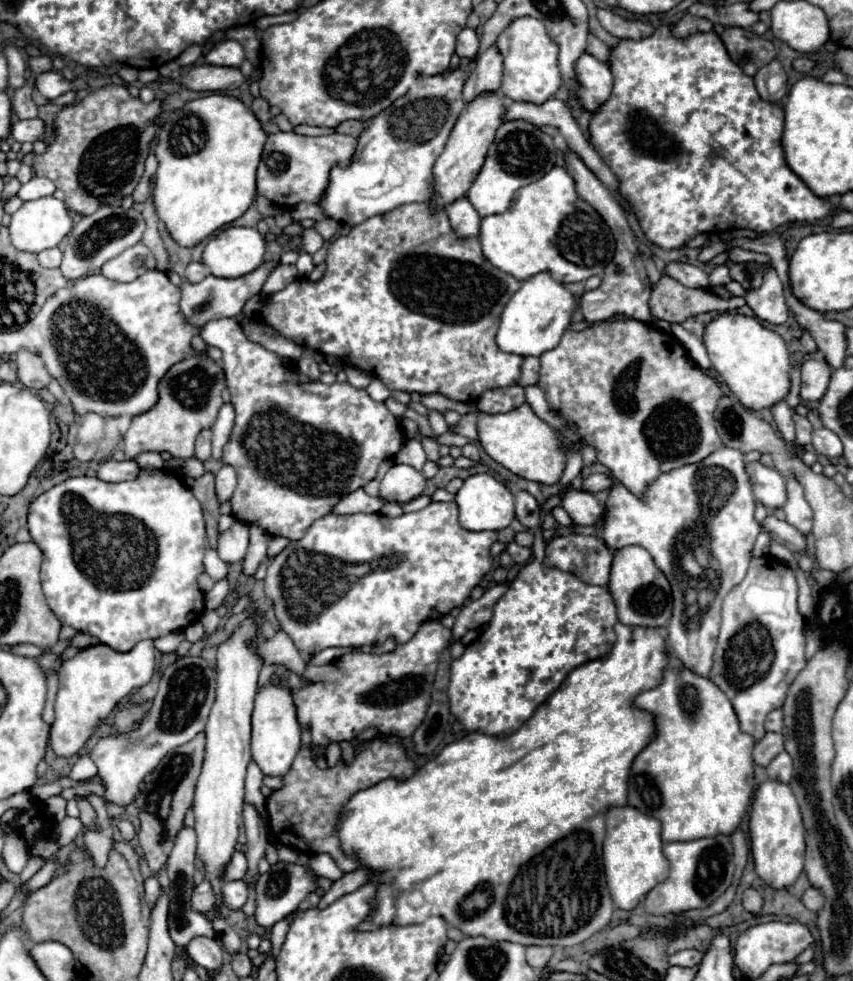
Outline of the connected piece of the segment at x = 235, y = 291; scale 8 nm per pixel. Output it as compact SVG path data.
M261 264L257 270L253 270L251 274L245 274L241 278L217 278L217 276L207 276L205 280L201 280L199 284L191 284L187 280L181 282L181 300L179 300L179 310L183 312L183 318L187 320L187 324L201 328L211 320L217 318L225 318L225 316L235 316L241 312L243 304L247 298L255 296L261 292L267 276L271 274L273 266L271 264Z

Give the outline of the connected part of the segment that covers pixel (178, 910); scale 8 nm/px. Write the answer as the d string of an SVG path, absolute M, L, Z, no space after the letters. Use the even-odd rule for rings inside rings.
M181 828L181 832L177 834L177 840L175 840L175 846L169 854L169 860L167 860L167 870L169 870L169 878L171 878L171 886L169 886L169 900L171 900L169 936L177 946L187 946L195 936L207 936L207 938L215 936L211 920L191 908L191 894L195 888L195 848L197 848L195 830Z

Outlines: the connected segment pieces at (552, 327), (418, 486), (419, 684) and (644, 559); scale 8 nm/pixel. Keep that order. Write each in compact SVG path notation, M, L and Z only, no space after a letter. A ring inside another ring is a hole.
M539 272L525 280L521 288L513 294L501 314L501 326L497 332L497 346L503 352L519 354L519 356L541 356L547 350L553 350L563 332L571 324L571 316L575 312L573 294L557 282L549 272Z
M393 464L385 478L381 480L381 490L379 496L389 502L399 502L405 504L417 496L423 494L427 480L423 474L411 466L405 464Z
M427 620L419 626L417 634L405 642L399 644L393 652L385 654L371 654L371 652L345 652L331 664L313 666L309 660L305 660L305 672L299 676L301 686L291 690L297 720L301 730L309 730L311 734L311 756L317 758L317 748L327 748L331 742L351 742L355 740L363 730L375 728L383 736L397 736L397 738L409 738L415 728L423 722L423 716L427 714L429 702L431 702L431 686L437 670L437 660L441 652L447 648L451 640L451 630L445 628L439 620Z
M627 546L615 550L613 562L611 562L611 580L609 580L609 592L617 606L619 622L631 624L631 626L651 626L651 628L663 628L671 620L671 586L663 572L655 566L649 552L639 546Z

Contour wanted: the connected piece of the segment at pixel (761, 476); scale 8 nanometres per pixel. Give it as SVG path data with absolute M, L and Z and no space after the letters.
M753 462L747 464L747 474L751 478L757 502L771 510L783 506L783 500L787 500L787 486L783 484L783 476L775 468L767 468L761 462Z

